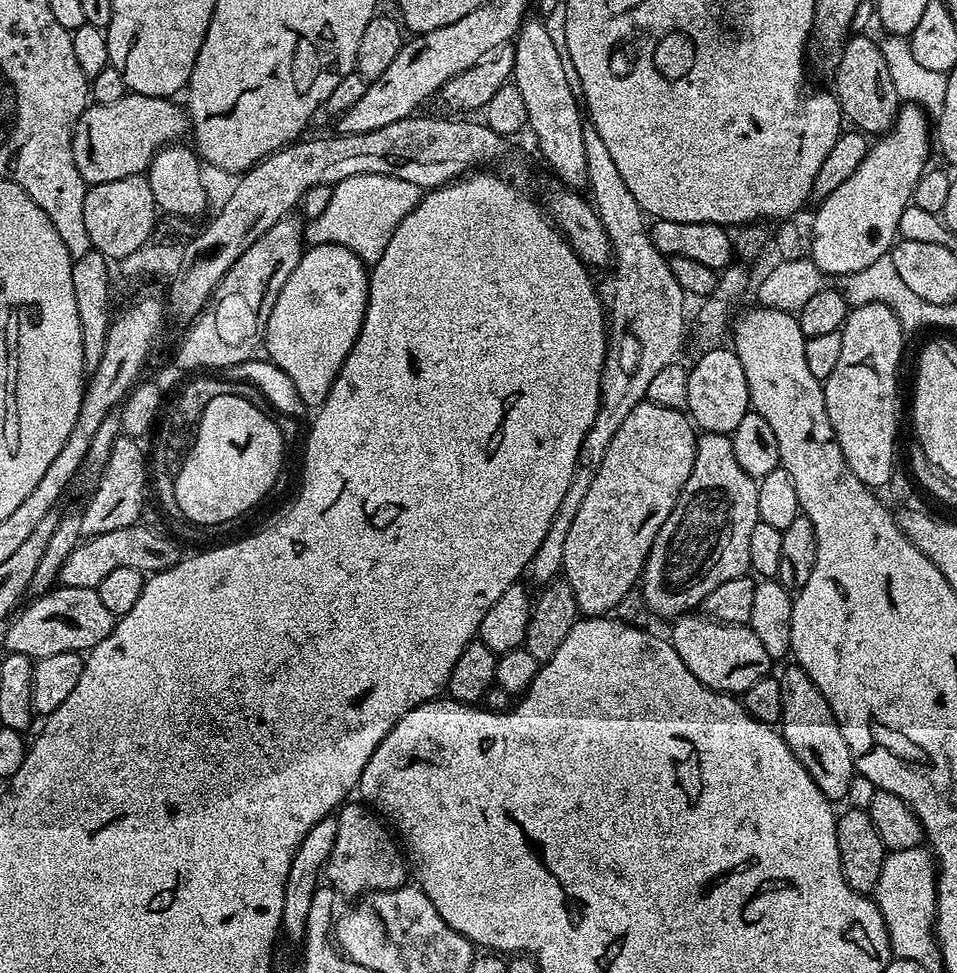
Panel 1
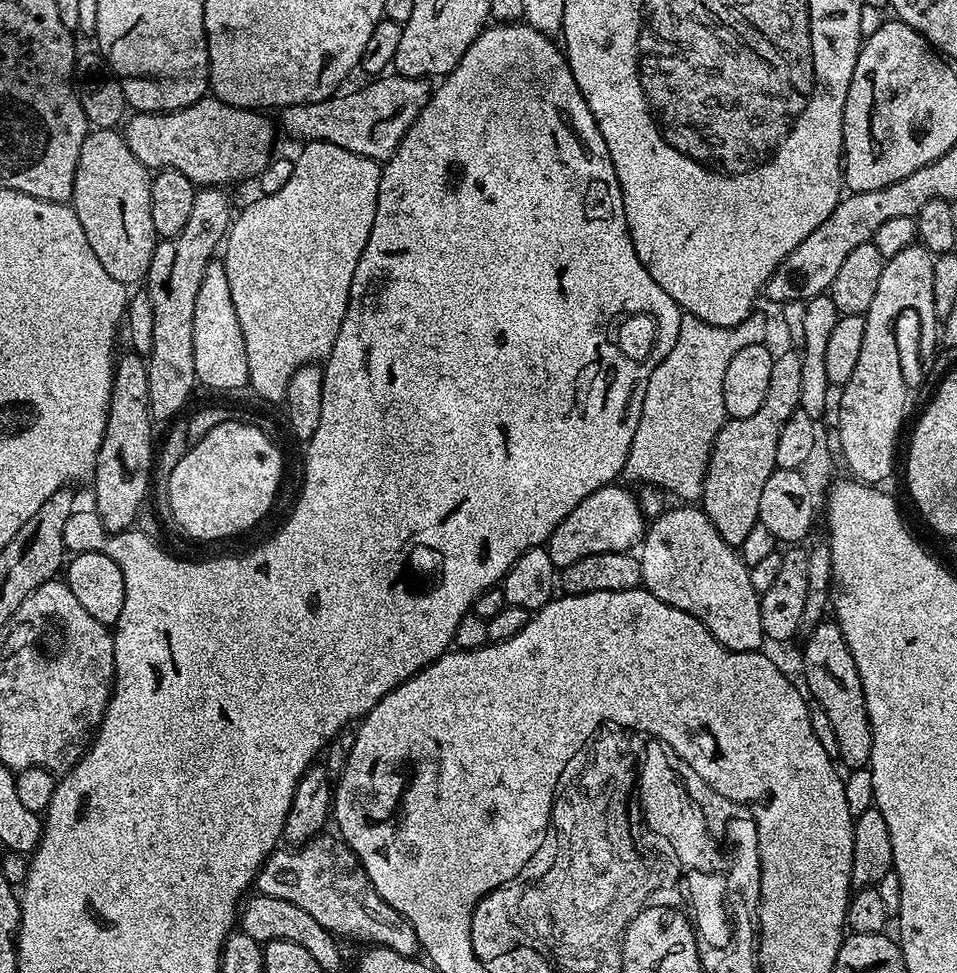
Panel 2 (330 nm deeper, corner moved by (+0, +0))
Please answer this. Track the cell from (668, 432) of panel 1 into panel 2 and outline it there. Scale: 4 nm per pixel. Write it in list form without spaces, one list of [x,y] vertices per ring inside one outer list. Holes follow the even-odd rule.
[[[613,482],[604,488],[594,490],[550,534],[547,542],[550,562],[558,570],[586,558],[590,554],[606,554],[607,552],[626,552],[635,549],[641,543],[646,531],[646,519],[640,513],[640,504],[620,485],[620,482]]]

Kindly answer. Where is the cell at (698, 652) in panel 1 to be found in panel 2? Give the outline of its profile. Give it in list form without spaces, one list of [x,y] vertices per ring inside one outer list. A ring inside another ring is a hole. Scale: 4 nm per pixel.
[[[680,506],[684,508],[672,508],[664,512],[656,521],[647,525],[642,537],[642,543],[638,548],[638,559],[642,566],[642,584],[648,589],[654,598],[666,602],[670,607],[678,610],[686,610],[722,646],[726,646],[735,652],[754,652],[763,649],[766,637],[762,630],[762,614],[760,613],[761,593],[750,586],[750,574],[748,565],[744,563],[739,551],[733,545],[725,542],[722,534],[714,530],[714,522],[710,522],[708,515],[700,506]]]

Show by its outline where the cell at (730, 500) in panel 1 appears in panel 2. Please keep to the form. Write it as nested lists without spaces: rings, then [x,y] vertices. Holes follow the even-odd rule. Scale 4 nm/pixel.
[[[796,350],[775,357],[770,370],[770,390],[766,390],[762,407],[750,414],[750,418],[729,419],[718,438],[714,438],[699,503],[710,522],[714,522],[714,530],[718,530],[730,545],[739,546],[760,519],[758,501],[762,499],[766,478],[777,469],[776,455],[782,426],[786,426],[790,414],[800,407],[802,364],[801,353]]]

